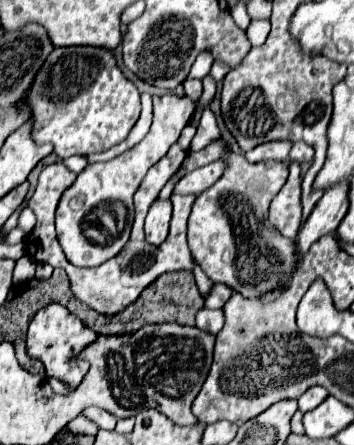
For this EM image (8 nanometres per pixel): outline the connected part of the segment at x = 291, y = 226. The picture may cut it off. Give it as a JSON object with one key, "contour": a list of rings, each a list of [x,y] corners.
{"contour":[[[290,164],[290,176],[284,184],[284,188],[278,192],[278,196],[270,204],[270,222],[274,228],[278,228],[280,234],[294,238],[300,220],[302,220],[302,204],[300,204],[300,164]]]}

